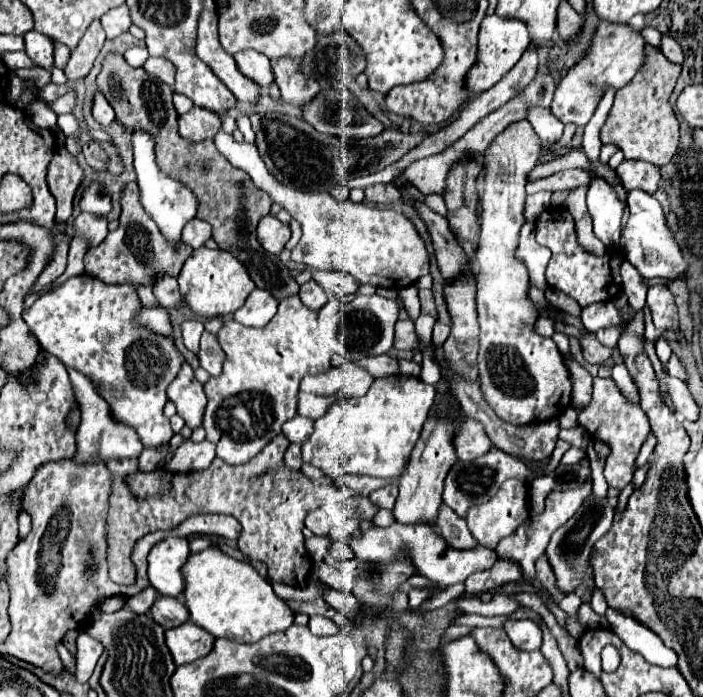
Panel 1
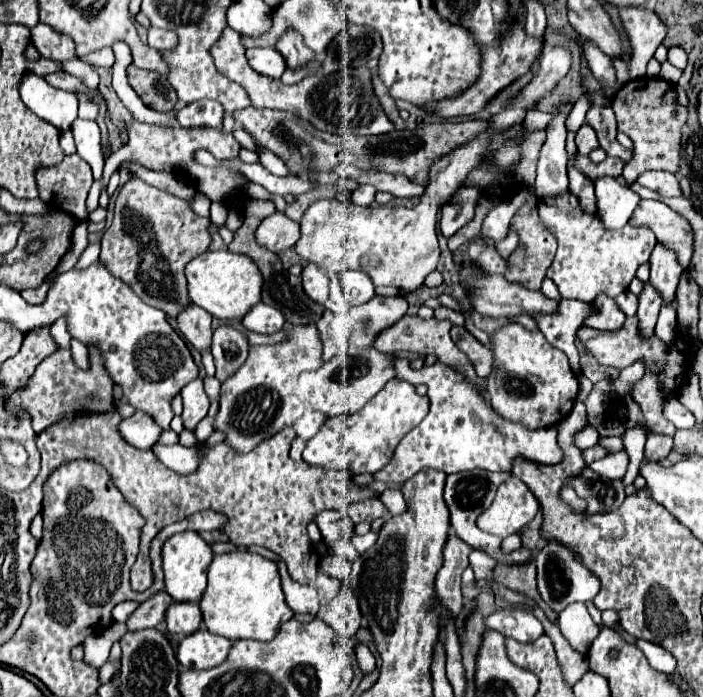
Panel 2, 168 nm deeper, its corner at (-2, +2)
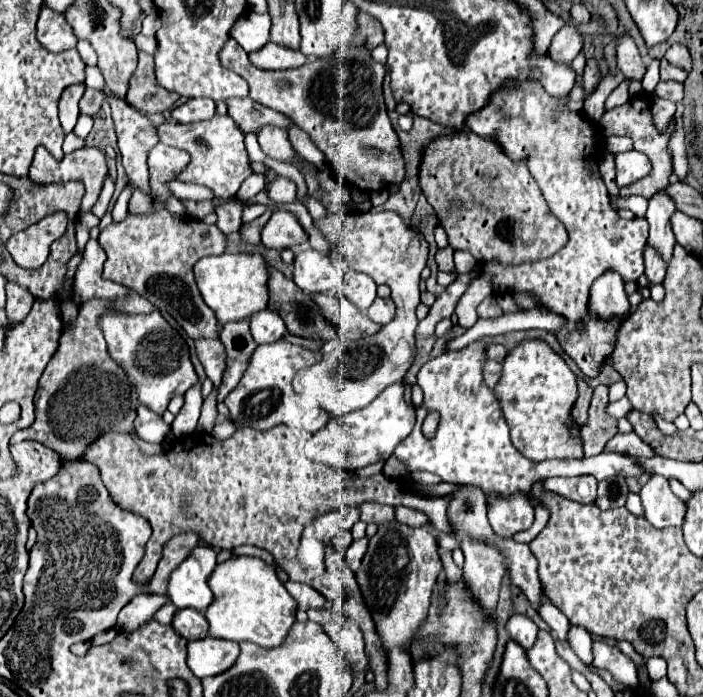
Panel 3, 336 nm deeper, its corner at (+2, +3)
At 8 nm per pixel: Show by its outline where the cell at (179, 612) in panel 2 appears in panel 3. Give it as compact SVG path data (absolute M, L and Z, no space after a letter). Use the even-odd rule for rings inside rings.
M177 610L171 626L187 640L199 640L207 636L207 620L197 610Z

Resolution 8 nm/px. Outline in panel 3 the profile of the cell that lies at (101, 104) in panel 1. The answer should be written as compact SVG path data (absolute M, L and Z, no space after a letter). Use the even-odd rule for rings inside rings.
M213 116L211 120L193 122L193 124L165 122L155 126L155 130L159 142L187 150L191 154L191 162L187 164L187 170L179 174L181 182L207 186L217 198L231 198L237 194L241 182L251 174L249 156L245 150L245 136L229 116Z

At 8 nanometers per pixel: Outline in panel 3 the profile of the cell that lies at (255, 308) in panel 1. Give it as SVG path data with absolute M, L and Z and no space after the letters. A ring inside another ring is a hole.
M269 308L255 312L249 320L251 320L251 334L257 344L277 342L283 338L283 332L287 332L283 318L279 318L279 314Z

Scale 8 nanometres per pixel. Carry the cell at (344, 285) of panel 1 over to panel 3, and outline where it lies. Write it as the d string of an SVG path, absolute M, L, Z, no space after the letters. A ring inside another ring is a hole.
M357 272L357 284L355 284L355 286L357 286L357 288L351 288L351 284L349 284L349 288L345 288L343 294L347 296L349 302L357 304L359 310L367 310L367 308L371 306L371 302L375 300L377 284L375 284L367 274Z

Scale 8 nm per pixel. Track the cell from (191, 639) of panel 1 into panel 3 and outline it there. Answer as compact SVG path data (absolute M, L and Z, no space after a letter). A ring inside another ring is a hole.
M219 638L191 640L187 644L187 666L197 678L215 676L233 666L239 656L239 644Z

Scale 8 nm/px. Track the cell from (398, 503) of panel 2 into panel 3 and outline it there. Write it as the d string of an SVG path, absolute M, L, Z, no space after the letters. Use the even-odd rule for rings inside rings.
M395 506L395 520L407 526L423 526L429 522L429 518L423 512L407 508L407 506Z

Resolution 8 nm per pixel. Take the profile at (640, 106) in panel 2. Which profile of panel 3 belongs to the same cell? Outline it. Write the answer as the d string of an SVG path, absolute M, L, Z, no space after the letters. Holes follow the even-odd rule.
M641 94L641 96L633 96L627 104L619 106L619 108L613 108L613 110L607 110L601 120L599 120L599 126L603 130L605 136L629 136L633 140L633 148L643 152L653 168L651 168L651 174L647 174L647 178L641 178L639 182L633 182L631 186L625 186L619 190L621 196L631 196L631 194L639 194L639 196L645 196L645 198L651 198L657 190L665 188L669 184L669 176L673 174L673 158L671 158L671 152L669 152L669 140L671 140L671 134L675 132L675 120L669 122L669 126L659 132L655 122L653 122L653 114L651 114L651 98L649 94Z

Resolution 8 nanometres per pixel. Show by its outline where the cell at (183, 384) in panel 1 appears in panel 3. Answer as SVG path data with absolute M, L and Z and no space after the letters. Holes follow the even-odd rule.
M197 382L195 386L191 386L187 392L185 392L185 404L181 408L181 412L175 416L173 424L171 424L171 430L177 438L183 438L183 436L191 436L193 430L195 430L195 424L199 420L199 412L201 412L201 406L203 406L203 396L201 396L201 384Z

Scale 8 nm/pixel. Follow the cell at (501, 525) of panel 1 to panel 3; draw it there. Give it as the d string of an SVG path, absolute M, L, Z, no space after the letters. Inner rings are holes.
M509 494L509 496L487 496L489 502L489 524L495 534L511 538L515 532L527 530L533 524L535 508L529 502L527 494Z

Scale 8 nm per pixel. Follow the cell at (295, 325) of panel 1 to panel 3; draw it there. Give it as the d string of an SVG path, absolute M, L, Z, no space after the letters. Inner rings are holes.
M283 340L273 344L259 344L251 356L251 362L239 380L239 384L225 398L225 406L229 408L229 420L237 428L255 428L255 430L271 430L279 424L291 424L297 416L297 394L291 386L295 374L307 366L317 364L323 354L307 348L283 348L287 346Z

